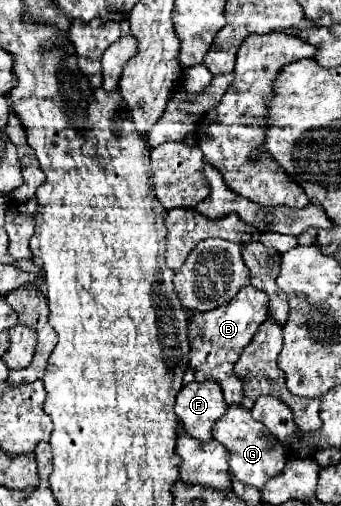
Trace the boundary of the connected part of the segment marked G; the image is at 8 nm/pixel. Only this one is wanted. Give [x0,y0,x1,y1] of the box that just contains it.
[212,404,286,488]

